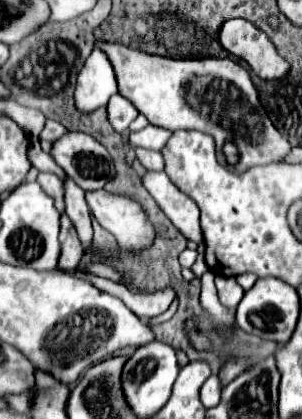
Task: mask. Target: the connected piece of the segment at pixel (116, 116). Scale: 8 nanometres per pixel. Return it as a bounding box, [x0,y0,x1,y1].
[107,94,139,134]

